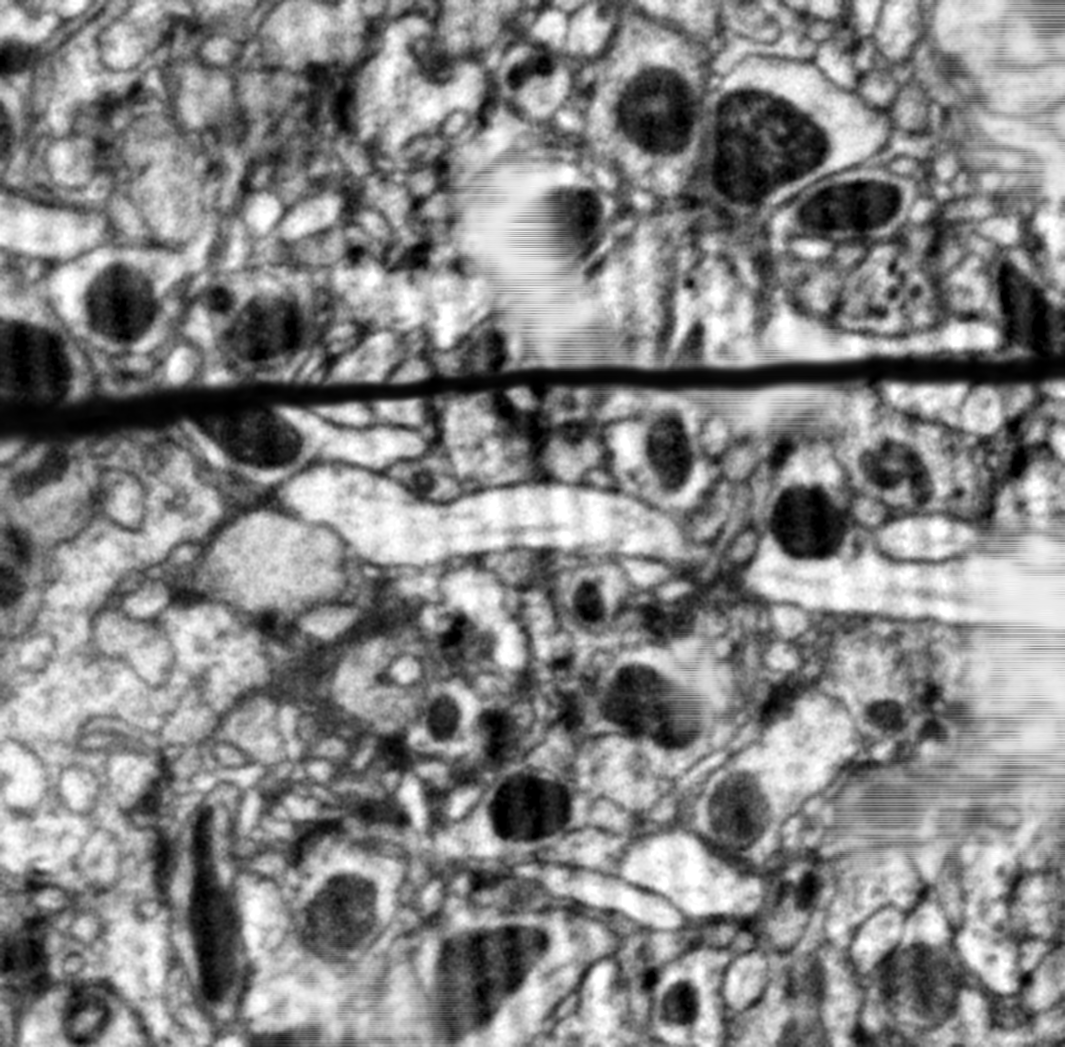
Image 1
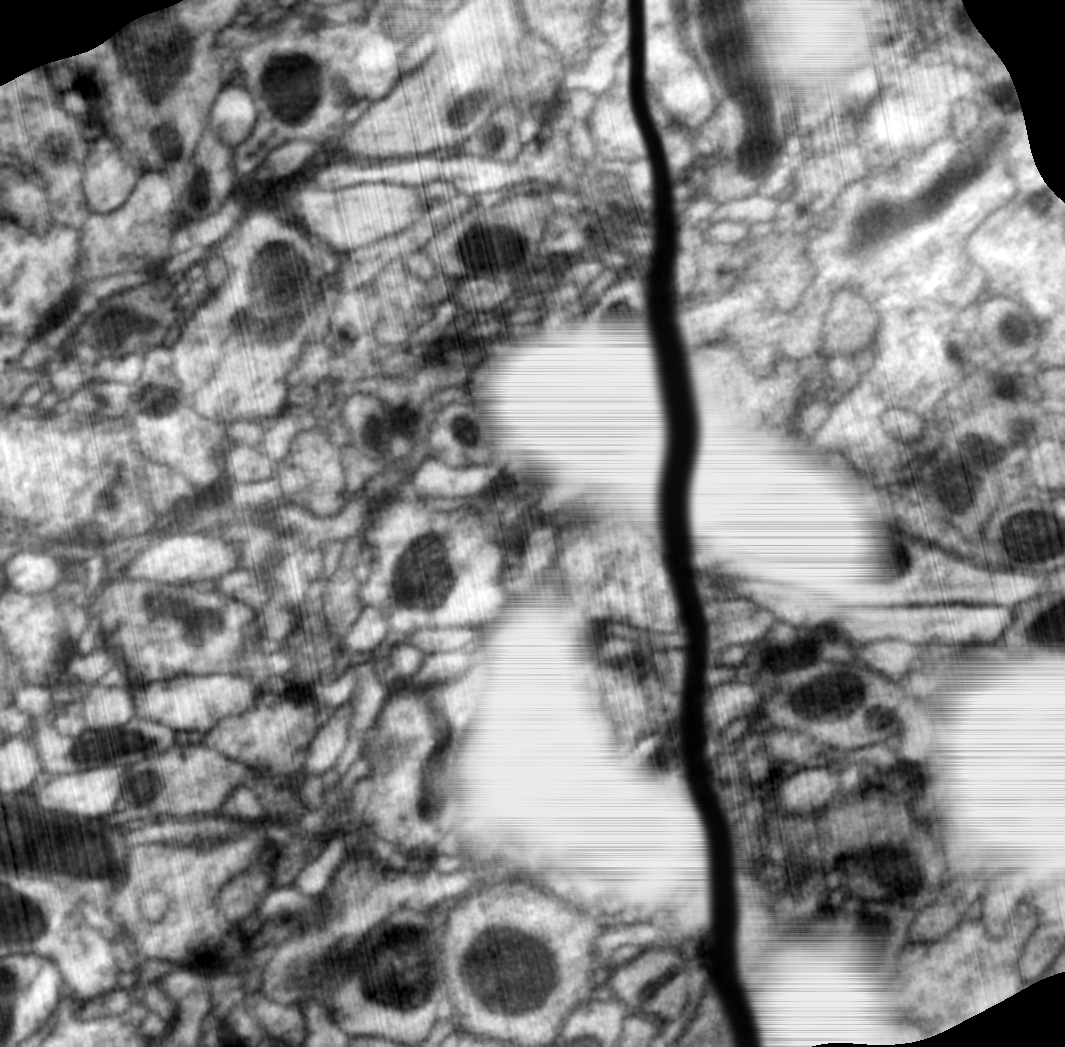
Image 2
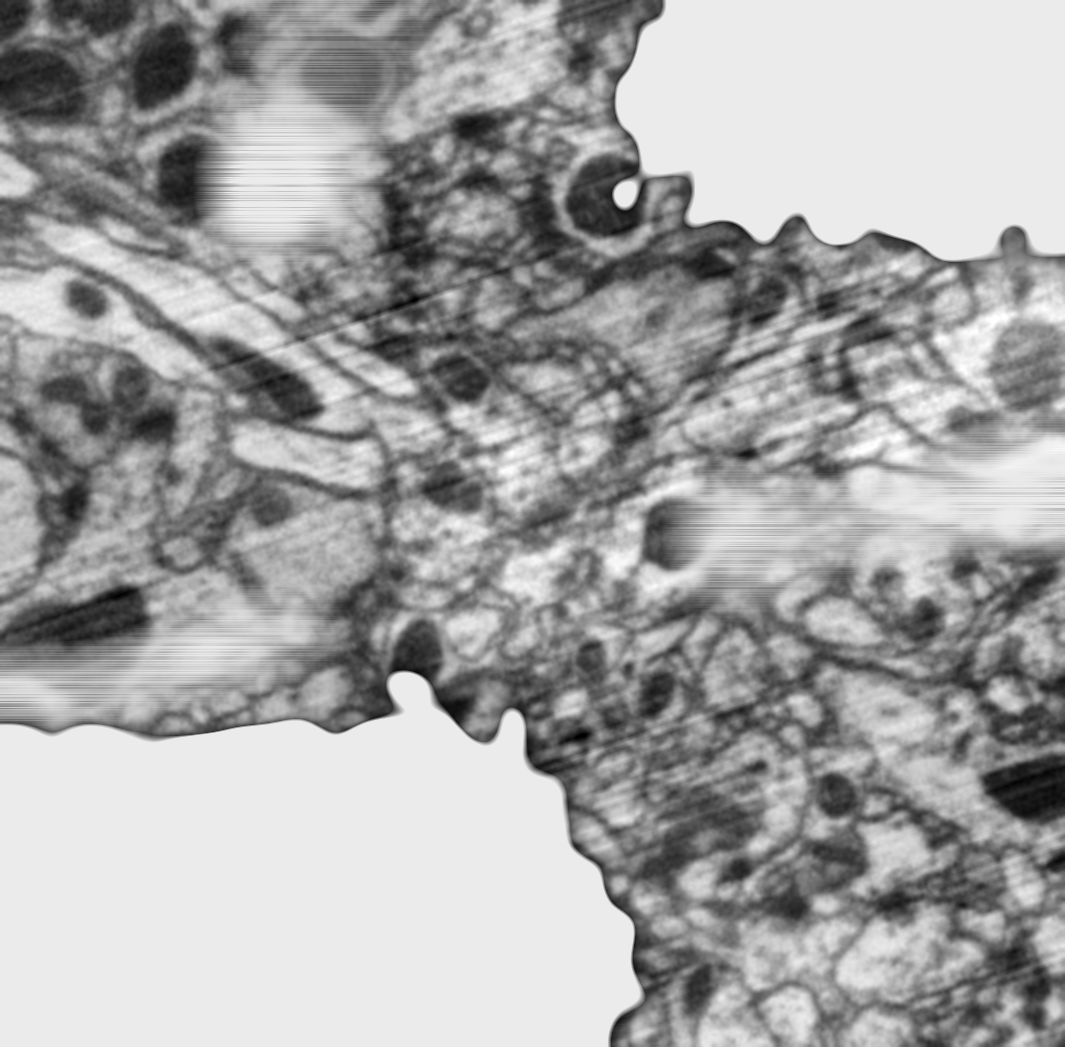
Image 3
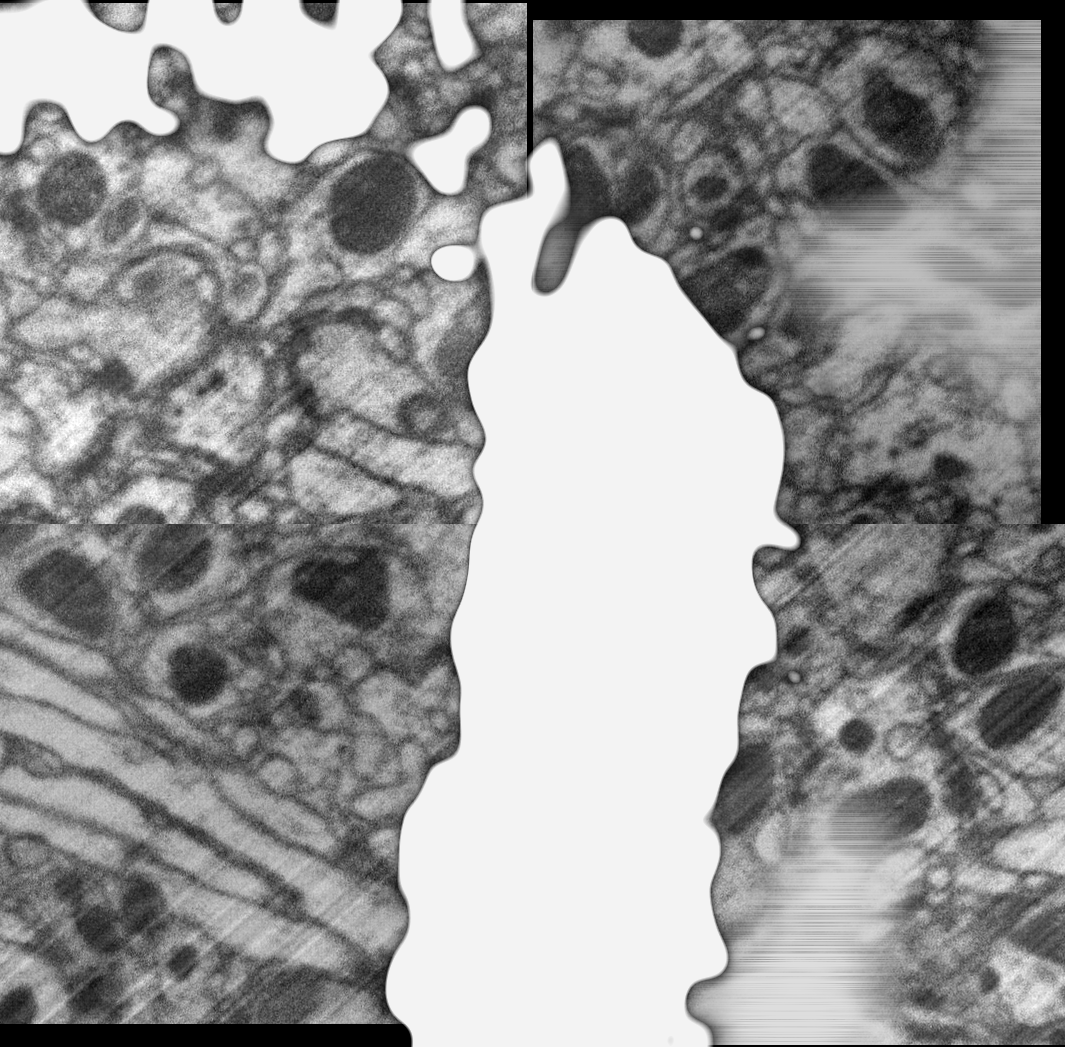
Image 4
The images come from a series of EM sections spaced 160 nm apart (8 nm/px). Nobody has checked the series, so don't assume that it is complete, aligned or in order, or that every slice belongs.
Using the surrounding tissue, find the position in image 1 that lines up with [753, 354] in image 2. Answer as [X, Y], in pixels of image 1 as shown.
[248, 622]

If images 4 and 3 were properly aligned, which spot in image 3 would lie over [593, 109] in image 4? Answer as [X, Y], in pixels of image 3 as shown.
[617, 613]

